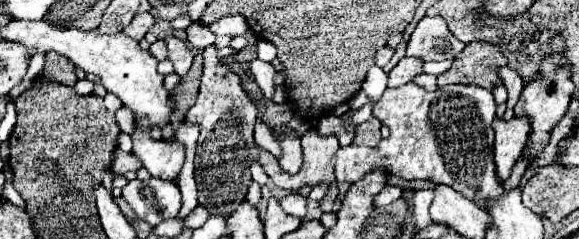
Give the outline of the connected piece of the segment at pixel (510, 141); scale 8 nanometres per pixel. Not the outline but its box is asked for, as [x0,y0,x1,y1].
[495,116,531,180]

